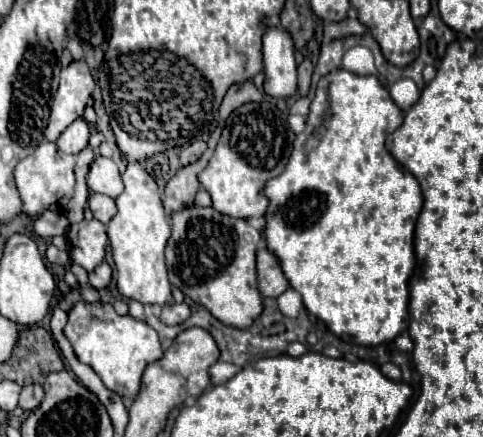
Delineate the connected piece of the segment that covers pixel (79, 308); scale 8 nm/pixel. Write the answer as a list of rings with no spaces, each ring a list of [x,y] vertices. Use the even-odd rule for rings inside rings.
[[[77,302],[67,316],[63,334],[71,342],[77,360],[91,366],[109,390],[119,396],[135,398],[145,366],[163,356],[157,332],[147,322],[135,320],[129,314],[119,316],[111,304],[103,302]]]

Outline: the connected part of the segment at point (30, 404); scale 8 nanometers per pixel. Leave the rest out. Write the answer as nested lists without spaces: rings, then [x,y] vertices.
[[[41,384],[23,386],[21,398],[19,398],[19,406],[21,406],[25,412],[31,412],[31,410],[35,410],[35,408],[41,404],[43,396],[45,396],[45,392],[43,392],[43,386],[41,386]]]

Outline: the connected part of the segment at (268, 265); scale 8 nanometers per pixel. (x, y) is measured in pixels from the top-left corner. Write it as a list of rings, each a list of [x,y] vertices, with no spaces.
[[[263,246],[257,250],[257,286],[265,298],[277,298],[289,288],[289,282],[275,256]]]

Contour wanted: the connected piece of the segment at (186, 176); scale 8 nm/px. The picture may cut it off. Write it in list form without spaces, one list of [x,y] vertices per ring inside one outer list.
[[[185,166],[181,168],[165,186],[163,192],[163,204],[167,216],[175,214],[177,210],[183,210],[193,204],[193,198],[199,190],[199,180],[197,180],[197,166]]]

